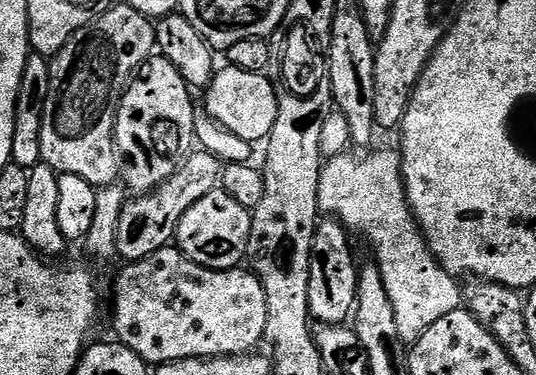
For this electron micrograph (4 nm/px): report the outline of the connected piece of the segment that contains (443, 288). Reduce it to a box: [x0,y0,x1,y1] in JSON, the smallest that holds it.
[318,148,462,344]

